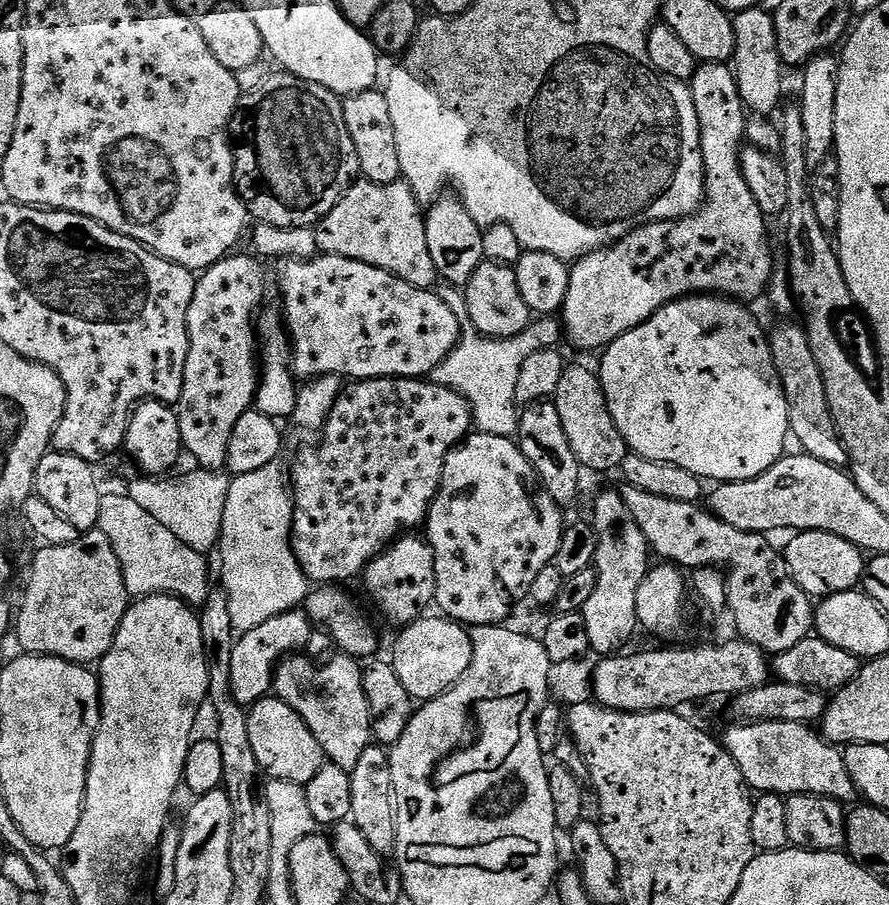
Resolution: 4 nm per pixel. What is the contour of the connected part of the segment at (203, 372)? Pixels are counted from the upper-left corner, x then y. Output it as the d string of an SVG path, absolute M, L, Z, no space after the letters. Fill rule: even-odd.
M229 254L214 266L204 269L197 279L194 298L188 311L188 353L182 382L182 394L176 408L182 426L184 452L192 455L201 469L223 473L228 466L230 434L238 426L238 418L253 407L256 386L260 383L258 371L258 313L264 300L264 268L259 259Z

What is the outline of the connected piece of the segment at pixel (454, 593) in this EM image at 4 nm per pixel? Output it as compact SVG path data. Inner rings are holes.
M477 431L469 435L459 446L449 452L446 462L444 463L444 473L440 483L440 493L436 495L435 502L432 503L432 509L428 512L426 521L426 539L432 546L434 554L434 570L436 571L436 599L434 601L437 608L447 619L455 620L456 623L465 626L475 626L478 624L498 624L503 625L504 620L512 612L515 604L520 604L523 600L529 599L534 578L542 574L555 561L558 554L558 542L562 542L562 534L566 527L566 519L562 513L561 505L550 498L550 494L544 489L540 481L536 479L536 472L532 469L532 463L529 462L522 454L519 443L515 439L506 436L495 436Z

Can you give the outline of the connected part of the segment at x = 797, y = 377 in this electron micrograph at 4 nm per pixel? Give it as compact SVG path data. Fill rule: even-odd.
M780 322L773 332L771 329L768 345L774 358L774 366L778 370L778 378L782 382L782 390L786 394L788 431L791 439L797 440L804 447L801 449L807 455L818 458L818 462L847 469L848 451L840 440L840 432L830 414L830 406L826 402L826 386L822 382L818 362L814 362L814 350L810 350L808 334L799 323L788 323L792 322Z

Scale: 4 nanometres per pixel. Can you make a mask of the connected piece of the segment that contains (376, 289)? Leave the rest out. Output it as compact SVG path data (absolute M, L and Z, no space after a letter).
M317 254L312 259L295 260L285 259L280 268L280 292L284 295L284 308L282 316L286 321L286 327L292 345L292 359L294 372L300 378L315 378L317 376L338 376L349 381L358 380L383 380L385 378L424 378L441 364L450 353L456 349L462 331L462 320L456 317L456 312L439 296L439 291L427 288L415 288L410 282L402 282L394 274L386 270L378 270L366 262L358 262L341 256L325 256Z

